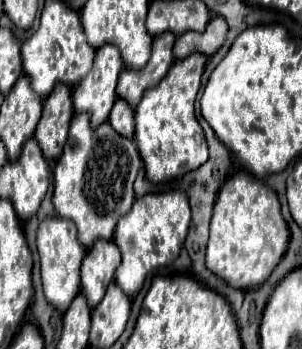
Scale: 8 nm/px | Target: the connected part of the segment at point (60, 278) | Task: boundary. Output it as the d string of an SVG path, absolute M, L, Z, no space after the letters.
M43 219L37 229L37 251L41 257L41 281L45 297L59 311L65 311L65 307L69 307L69 303L73 301L73 295L77 295L79 291L79 269L85 257L85 247L81 247L77 239L77 229L73 227L73 223L69 223L69 219Z

